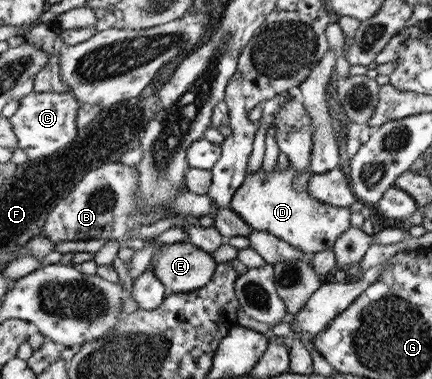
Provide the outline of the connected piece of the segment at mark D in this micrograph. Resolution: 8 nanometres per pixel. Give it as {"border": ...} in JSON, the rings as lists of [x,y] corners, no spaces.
{"border":[[[289,163],[289,165],[285,166],[285,169],[278,168],[275,165],[269,172],[265,172],[260,167],[256,172],[247,173],[243,182],[232,194],[228,207],[235,211],[235,214],[240,216],[250,229],[266,232],[286,242],[294,249],[306,252],[311,256],[320,250],[334,249],[336,238],[351,227],[349,225],[349,214],[351,212],[349,212],[349,207],[339,208],[328,205],[307,194],[306,183],[308,182],[308,177],[312,175],[308,167],[304,171],[296,171],[296,168],[293,168]]]}

